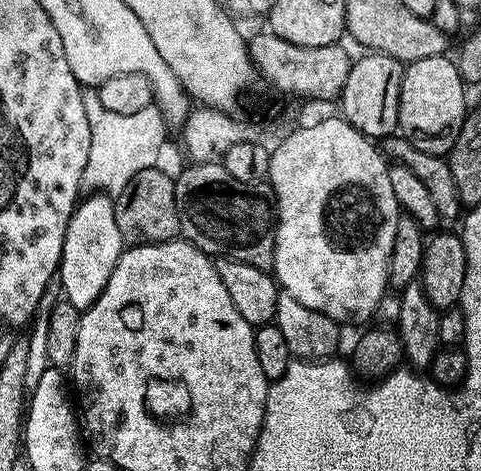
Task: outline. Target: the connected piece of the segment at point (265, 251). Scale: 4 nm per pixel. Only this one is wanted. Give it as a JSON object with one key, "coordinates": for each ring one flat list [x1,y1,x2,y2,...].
{"coordinates":[[213,160,210,162,197,162,188,164,188,167,179,175,175,175,176,183,176,211,180,217,180,234,187,241,194,243,203,254,211,256,213,259,218,258,233,258,234,260,242,260,246,264,254,264,254,268,262,268,263,270,272,270,272,261,274,260,274,244,276,243,276,231,274,223,276,216,276,203,267,193,263,194,263,189,251,186,250,184,242,184,242,180,234,180,234,176,230,176,230,172,226,172,226,168,219,161]]}

